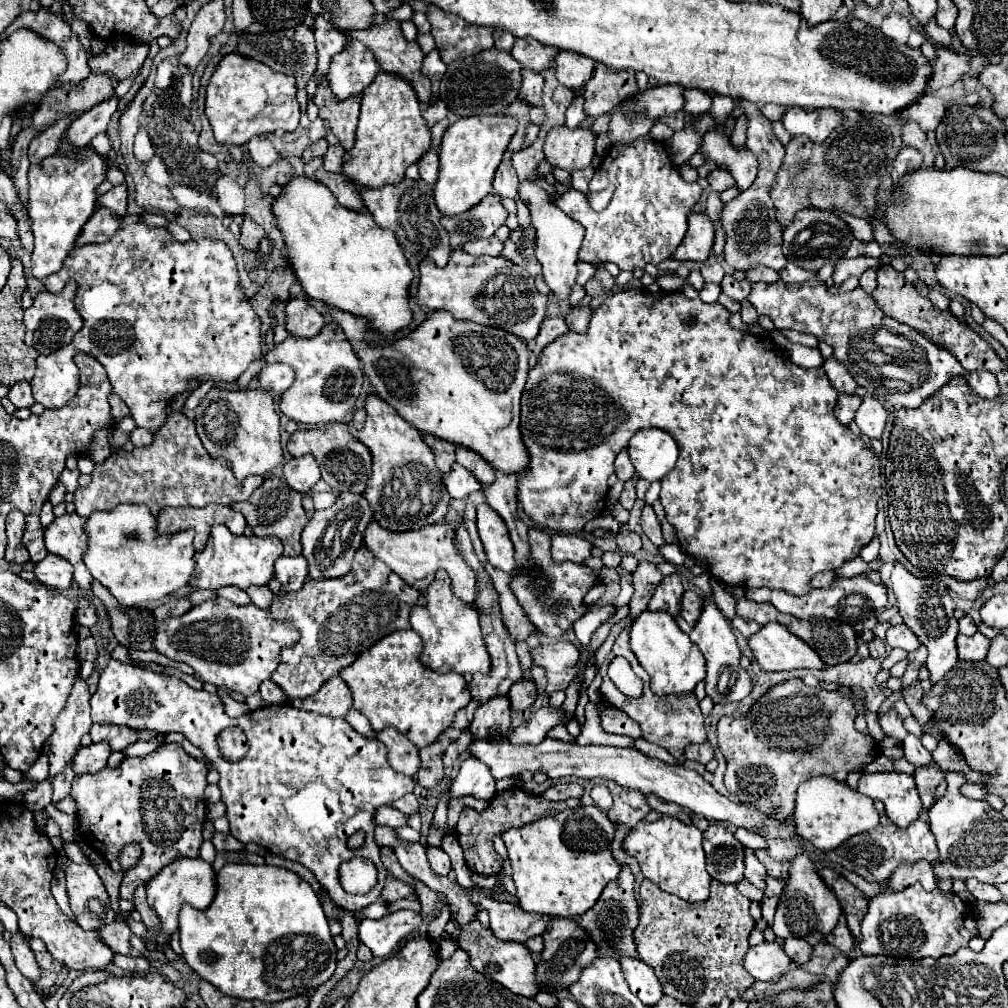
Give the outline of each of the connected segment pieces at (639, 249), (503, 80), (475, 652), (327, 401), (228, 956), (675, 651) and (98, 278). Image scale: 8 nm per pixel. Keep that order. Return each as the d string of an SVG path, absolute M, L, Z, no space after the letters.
M649 136L631 144L615 144L589 182L591 190L615 186L611 204L603 212L593 212L587 196L571 188L555 198L555 206L585 228L585 262L601 266L615 262L621 270L645 268L673 256L687 230L687 214L701 196L697 182L687 184L669 158L667 148Z
M491 48L475 56L451 62L441 80L439 100L443 100L445 106L459 118L501 114L517 98L519 86L521 86L521 64L509 52Z
M439 570L435 574L435 582L425 590L427 606L411 608L411 628L423 638L423 654L421 662L437 672L457 672L457 674L487 674L491 672L491 658L487 656L487 648L479 630L479 614L477 610L459 600L451 590L451 578L447 572Z
M327 324L313 338L289 336L267 352L264 363L285 362L295 368L293 386L281 396L281 412L299 422L311 426L323 426L331 422L347 422L355 412L355 400L363 384L363 370L349 340L337 324Z
M226 864L217 872L216 883L216 895L207 910L183 906L179 912L183 958L203 980L227 996L279 1002L285 998L305 996L333 976L337 948L333 944L321 902L309 882L281 866Z
M641 612L631 626L631 650L639 664L651 676L651 690L659 696L693 692L695 684L705 678L705 660L691 638L679 630L673 616L667 612Z
M135 224L133 232L133 228L123 226L103 244L73 248L63 268L41 282L45 290L61 292L67 280L75 280L79 286L77 310L85 324L71 344L49 356L37 358L37 370L31 380L33 398L47 410L65 406L69 402L69 392L77 392L79 376L73 356L79 352L95 356L95 360L105 366L113 392L129 406L137 426L151 432L163 426L167 402L171 402L175 394L189 392L191 380L199 380L199 384L211 380L215 386L235 382L251 362L261 360L261 322L243 294L233 254L221 240L203 238L181 244L173 240L165 228Z

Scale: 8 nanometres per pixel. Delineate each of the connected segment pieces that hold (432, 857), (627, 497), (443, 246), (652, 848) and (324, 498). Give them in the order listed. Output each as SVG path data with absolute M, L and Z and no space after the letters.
M427 848L427 858L431 864L431 870L439 876L447 876L451 872L449 856L441 848Z
M633 476L631 480L627 480L625 482L625 488L623 488L623 492L621 492L621 504L627 508L627 510L631 510L633 508L633 502L635 502L635 484L637 484L637 480L639 480L639 476Z
M405 178L399 184L387 184L383 188L361 188L361 196L375 222L381 228L393 230L399 240L399 246L407 254L419 254L421 258L429 258L437 266L447 264L451 252L449 236L439 224L439 210L433 200L433 188L427 182Z
M653 810L627 834L623 840L623 850L639 862L643 876L655 882L661 890L675 894L687 902L701 902L709 898L711 884L711 876L705 868L701 836L701 830L693 824L685 824L679 818Z
M315 490L303 492L303 496L313 498L315 510L319 510L319 508L329 508L329 504L333 504L333 502L339 498L339 494L333 494L333 492L315 492Z

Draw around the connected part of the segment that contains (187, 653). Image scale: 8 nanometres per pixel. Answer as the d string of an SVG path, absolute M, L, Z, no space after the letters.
M215 598L191 608L183 616L163 620L157 626L153 648L171 660L189 664L203 682L251 696L277 670L279 650L295 644L297 638L295 628L273 620L269 610L259 610L253 604L237 606Z

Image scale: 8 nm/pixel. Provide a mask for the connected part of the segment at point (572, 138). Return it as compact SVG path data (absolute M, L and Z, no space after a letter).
M553 128L545 140L545 158L551 166L559 166L569 172L581 170L595 158L595 134L589 128Z

